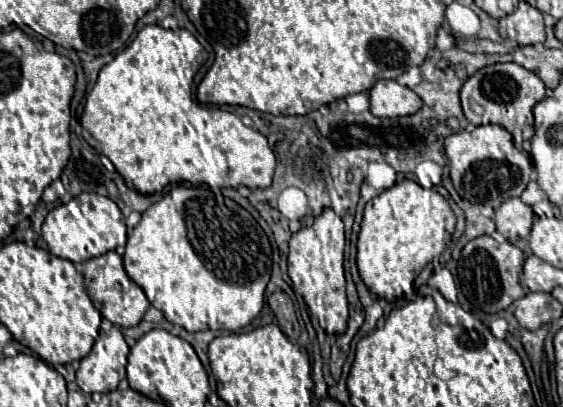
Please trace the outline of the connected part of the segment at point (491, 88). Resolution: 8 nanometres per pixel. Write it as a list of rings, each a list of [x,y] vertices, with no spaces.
[[[496,63],[488,65],[480,71],[476,71],[472,77],[466,79],[466,83],[460,89],[460,101],[464,115],[474,125],[486,125],[486,123],[498,123],[510,131],[514,137],[514,143],[520,145],[524,139],[530,139],[534,135],[534,105],[540,103],[546,97],[546,85],[542,79],[516,65],[516,63]]]

